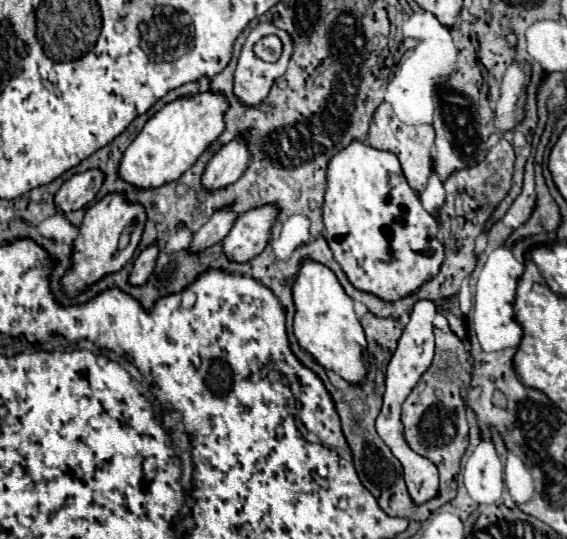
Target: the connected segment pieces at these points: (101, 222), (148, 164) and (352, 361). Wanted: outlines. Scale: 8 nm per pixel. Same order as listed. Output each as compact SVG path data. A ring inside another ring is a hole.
M108 193L104 199L96 201L86 211L80 235L74 239L74 265L66 273L66 277L62 279L62 285L64 285L66 293L70 297L78 295L84 289L88 289L92 283L96 283L100 277L104 277L108 273L114 273L114 271L120 271L126 265L126 261L132 259L132 255L134 255L134 251L136 251L136 247L140 243L140 237L142 237L142 231L144 231L144 223L146 223L146 209L140 203L128 201L124 193ZM132 219L140 219L140 223L136 225L128 247L126 249L118 249L120 235L122 235L124 227Z
M204 91L192 97L178 97L176 101L164 105L148 119L144 129L126 149L120 163L120 177L138 187L160 187L168 181L176 181L176 177L188 171L208 149L208 145L224 133L226 111L226 95L214 91Z
M304 261L294 287L294 335L304 351L308 351L318 365L326 371L338 373L350 385L362 385L368 375L368 363L364 363L364 351L368 347L364 329L354 313L352 299L344 293L336 275L314 261Z

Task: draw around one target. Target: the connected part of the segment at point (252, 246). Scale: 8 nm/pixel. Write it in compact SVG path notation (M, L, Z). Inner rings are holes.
M266 203L242 213L222 243L224 253L238 263L250 261L262 253L268 245L272 227L278 221L278 213L280 207L276 203Z

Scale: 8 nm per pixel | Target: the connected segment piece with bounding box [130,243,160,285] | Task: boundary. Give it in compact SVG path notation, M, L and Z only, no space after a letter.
M158 243L148 245L148 247L138 255L138 259L136 259L134 267L132 267L132 273L130 273L130 283L132 283L132 285L142 285L142 283L146 283L146 279L150 277L152 269L154 269L154 265L156 265L158 255L160 255Z

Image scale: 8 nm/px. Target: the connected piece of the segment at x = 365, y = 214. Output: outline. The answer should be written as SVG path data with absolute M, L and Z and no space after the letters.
M352 141L346 149L336 153L326 173L326 197L322 205L322 217L326 227L326 241L340 263L350 283L382 301L398 301L416 293L424 283L432 281L444 261L444 247L438 241L438 223L422 207L418 195L406 183L400 163L394 153L378 151L366 143Z

